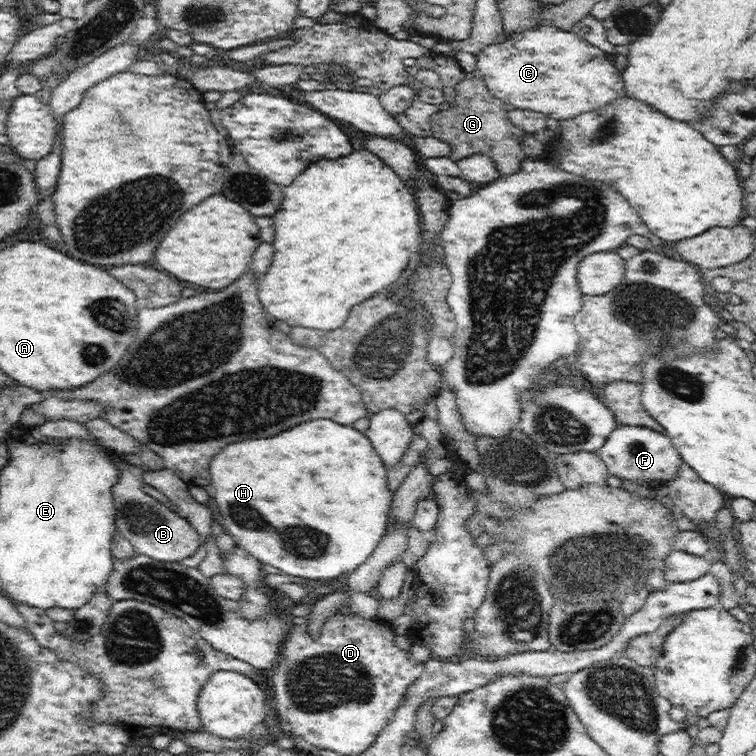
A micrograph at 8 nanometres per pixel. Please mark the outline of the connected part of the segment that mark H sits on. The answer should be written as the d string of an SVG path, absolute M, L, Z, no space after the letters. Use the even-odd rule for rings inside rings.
M321 418L292 426L290 430L284 430L282 434L276 434L272 438L250 438L250 440L234 442L234 444L226 446L220 454L214 456L214 460L209 466L209 473L211 474L211 484L216 489L215 500L220 508L221 525L225 532L234 537L238 547L246 550L263 564L270 564L270 566L278 568L283 574L312 580L336 578L341 574L347 575L366 562L389 528L389 510L393 492L387 485L387 469L365 433L350 425L344 426L333 420ZM290 532L294 532L298 536L270 536L270 534L290 534Z

